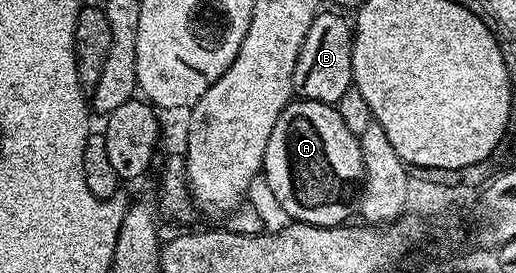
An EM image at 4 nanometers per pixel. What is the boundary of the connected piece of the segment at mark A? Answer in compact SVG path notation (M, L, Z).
M293 99L282 110L270 142L266 142L262 180L268 183L274 199L280 203L282 211L293 221L313 224L323 228L339 228L345 223L348 211L353 211L364 178L364 163L358 137L346 130L342 118L338 118L335 107L313 100Z

